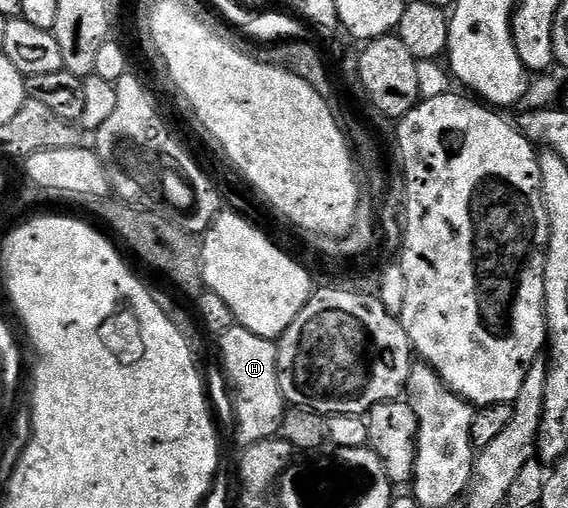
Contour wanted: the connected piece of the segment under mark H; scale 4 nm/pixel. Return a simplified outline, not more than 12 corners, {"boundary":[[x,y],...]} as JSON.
{"boundary":[[238,325],[218,336],[244,440],[278,432],[276,344]]}

